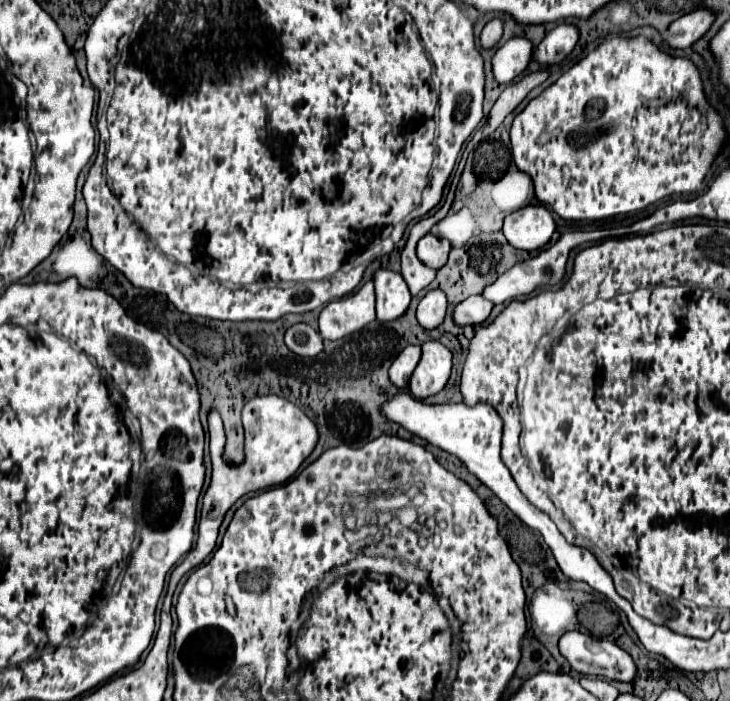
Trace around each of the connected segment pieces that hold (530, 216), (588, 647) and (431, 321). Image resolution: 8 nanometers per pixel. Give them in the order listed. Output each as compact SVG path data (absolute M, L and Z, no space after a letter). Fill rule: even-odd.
M528 205L504 219L504 237L514 249L542 249L554 235L556 223L542 205Z
M566 631L558 641L560 653L582 675L608 677L614 681L632 681L636 677L636 665L632 657L618 645L594 639L580 631Z
M440 289L428 291L428 295L418 303L418 311L416 311L418 323L420 323L426 331L438 329L438 327L444 323L446 307L448 307L446 295L444 295Z

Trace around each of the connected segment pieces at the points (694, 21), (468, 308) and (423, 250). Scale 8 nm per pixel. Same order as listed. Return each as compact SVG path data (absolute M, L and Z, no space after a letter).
M696 9L688 15L682 15L674 25L668 27L668 45L674 49L688 49L694 41L708 33L714 23L714 13L710 9Z
M482 295L468 297L454 309L454 321L458 325L480 325L490 317L494 303L486 301Z
M426 235L418 243L418 257L432 269L440 269L448 261L450 241L440 239L436 235Z

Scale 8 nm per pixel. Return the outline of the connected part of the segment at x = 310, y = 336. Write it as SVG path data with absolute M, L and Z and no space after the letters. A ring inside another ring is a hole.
M298 323L298 325L292 325L288 331L286 331L286 347L300 355L300 357L316 357L320 351L322 351L322 337L316 329L312 329L310 325L306 323Z

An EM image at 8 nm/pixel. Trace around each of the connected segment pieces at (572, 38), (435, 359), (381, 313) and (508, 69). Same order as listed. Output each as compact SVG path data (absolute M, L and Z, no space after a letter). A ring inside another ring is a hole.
M558 25L556 29L552 29L544 41L536 47L534 51L534 59L538 63L542 63L544 67L548 65L554 65L554 63L560 63L566 55L570 55L570 51L576 47L578 43L578 37L580 37L580 31L578 27L574 25Z
M428 341L422 345L422 357L412 373L410 391L418 399L426 399L430 395L440 393L452 371L452 353L438 341Z
M380 269L374 275L376 285L376 315L378 321L394 321L400 319L412 301L406 281L400 273Z
M526 37L508 39L492 59L494 77L498 83L512 83L528 67L532 59L532 41Z

